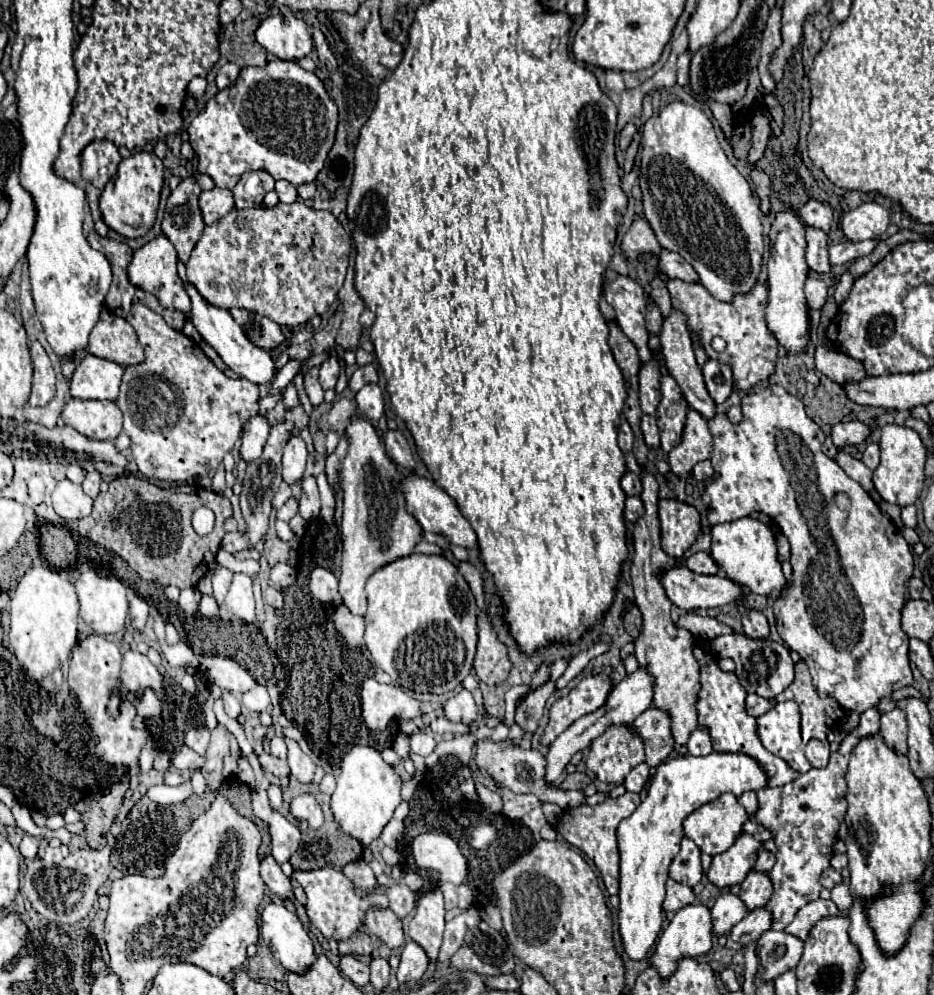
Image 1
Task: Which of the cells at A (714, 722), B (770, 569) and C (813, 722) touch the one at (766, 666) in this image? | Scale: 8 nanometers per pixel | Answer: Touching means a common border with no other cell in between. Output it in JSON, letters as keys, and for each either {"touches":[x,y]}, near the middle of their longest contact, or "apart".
{"A":{"touches":[739,682]},"B":"apart","C":{"touches":[789,684]}}

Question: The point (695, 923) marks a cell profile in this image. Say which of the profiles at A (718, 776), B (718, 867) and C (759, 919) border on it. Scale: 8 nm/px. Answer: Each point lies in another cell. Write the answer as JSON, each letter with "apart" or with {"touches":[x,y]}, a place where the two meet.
{"A":{"touches":[655,942]},"B":"apart","C":"apart"}

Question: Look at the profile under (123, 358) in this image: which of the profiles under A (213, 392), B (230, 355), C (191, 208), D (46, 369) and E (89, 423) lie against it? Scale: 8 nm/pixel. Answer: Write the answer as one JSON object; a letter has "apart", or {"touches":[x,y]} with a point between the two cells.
{"A":{"touches":[139,343]},"B":"apart","C":"apart","D":"apart","E":"apart"}

